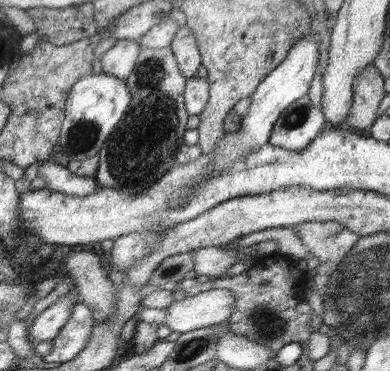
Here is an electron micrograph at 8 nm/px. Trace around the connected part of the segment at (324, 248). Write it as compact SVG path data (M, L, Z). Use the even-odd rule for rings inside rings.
M336 221L305 222L293 229L301 243L319 260L313 287L318 294L324 296L332 273L356 244L360 235Z

